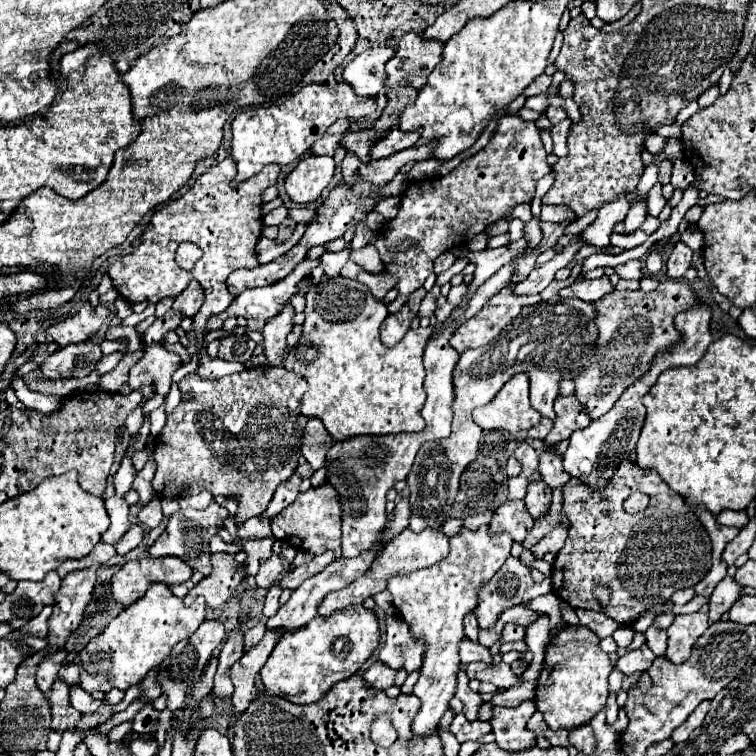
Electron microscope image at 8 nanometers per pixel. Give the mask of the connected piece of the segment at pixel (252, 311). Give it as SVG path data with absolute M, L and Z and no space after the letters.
M304 259L288 277L280 279L274 285L268 287L260 287L260 289L248 289L244 293L240 293L232 305L220 313L208 319L208 329L220 329L222 323L228 317L246 317L246 319L256 319L256 321L268 321L270 317L278 315L284 305L290 301L290 297L298 291L298 283L302 279L306 279L314 267L318 267L318 261L308 261Z

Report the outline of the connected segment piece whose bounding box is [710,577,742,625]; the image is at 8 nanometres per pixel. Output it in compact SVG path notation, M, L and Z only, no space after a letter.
M724 577L716 585L716 589L710 597L710 625L716 623L736 603L740 591L742 591L742 587L738 583L734 583L732 577Z

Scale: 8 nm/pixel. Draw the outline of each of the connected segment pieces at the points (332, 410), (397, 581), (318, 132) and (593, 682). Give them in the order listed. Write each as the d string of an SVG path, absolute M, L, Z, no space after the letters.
M334 277L334 279L324 279L320 281L318 285L314 285L308 293L306 293L306 309L304 309L304 315L306 315L306 321L304 321L304 333L302 333L302 339L296 347L290 349L288 357L284 359L284 369L290 369L298 375L302 375L306 381L308 381L308 391L304 393L302 397L302 405L300 405L300 411L304 417L312 419L320 419L324 423L324 427L328 429L328 433L336 439L336 441L344 441L344 439L350 439L350 437L356 437L356 435L388 435L388 433L404 433L404 431L422 431L424 429L424 419L420 415L422 407L424 407L424 401L426 401L426 393L424 393L424 377L426 377L426 371L424 371L424 365L422 365L422 353L424 353L424 347L436 327L436 317L430 319L430 325L426 329L418 327L418 329L410 329L408 335L404 335L404 339L396 345L396 347L382 347L382 341L380 341L380 325L382 325L382 301L374 299L370 289L358 281L352 281L352 279L346 279L346 277Z
M488 527L480 531L462 529L458 535L450 537L450 555L430 569L414 571L412 575L398 575L388 581L388 591L394 597L394 607L408 619L412 635L426 641L424 665L420 669L420 679L414 685L414 695L422 701L422 707L414 719L412 731L416 735L434 733L440 717L448 711L448 703L456 693L456 675L460 671L458 645L464 639L462 619L476 611L478 591L510 555L512 539L506 533L490 535Z
M336 83L332 87L306 85L300 93L286 99L282 105L259 106L256 109L240 111L240 115L232 121L232 159L238 167L234 177L234 185L250 179L266 165L288 165L310 151L310 147L326 133L326 129L350 117L372 117L376 111L376 101L372 97L358 97L348 83Z
M566 627L550 639L544 657L544 669L538 677L536 707L552 731L576 729L588 725L604 707L608 697L610 657L600 649L600 639L586 627Z

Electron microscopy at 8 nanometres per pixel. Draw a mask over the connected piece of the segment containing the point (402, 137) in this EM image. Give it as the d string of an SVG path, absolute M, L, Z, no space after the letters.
M394 127L382 141L378 141L378 143L370 149L370 157L372 157L372 159L384 159L384 157L394 155L394 153L398 153L398 151L402 151L402 149L412 147L416 141L418 141L418 133L416 133L416 131L404 133L404 131L400 131L398 127Z

